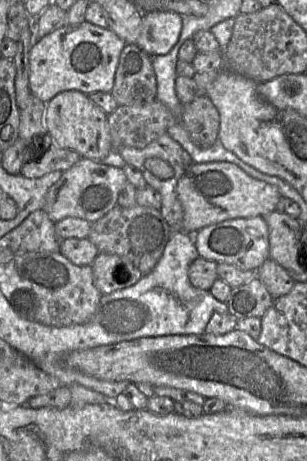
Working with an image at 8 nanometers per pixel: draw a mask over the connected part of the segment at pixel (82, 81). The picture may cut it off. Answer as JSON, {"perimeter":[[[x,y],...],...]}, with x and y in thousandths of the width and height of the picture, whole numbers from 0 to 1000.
{"perimeter":[[[287,48],[212,54],[127,85],[94,115],[94,195],[143,223],[186,204],[248,195],[280,206],[303,200],[355,202],[394,111],[407,93],[352,61]]]}

